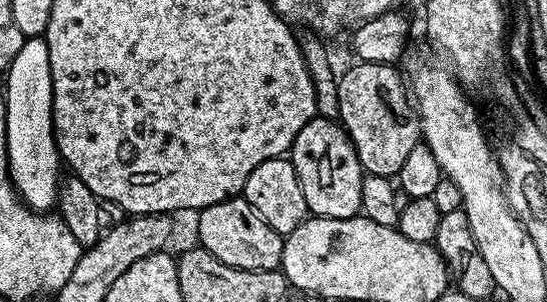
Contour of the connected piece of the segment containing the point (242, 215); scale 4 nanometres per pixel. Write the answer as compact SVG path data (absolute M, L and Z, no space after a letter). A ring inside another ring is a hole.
M230 198L199 211L200 247L206 248L219 262L239 270L280 269L284 239L243 198Z

